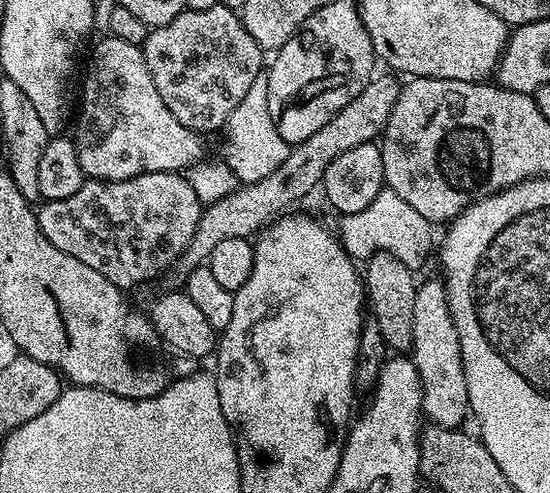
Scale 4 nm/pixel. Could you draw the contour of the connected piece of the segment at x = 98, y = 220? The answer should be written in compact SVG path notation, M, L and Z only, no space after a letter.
M164 170L114 182L86 180L79 192L67 196L67 200L45 202L40 209L36 211L39 228L59 252L67 252L67 256L75 256L87 268L103 272L111 284L128 288L149 281L176 263L195 236L203 205L184 173Z

